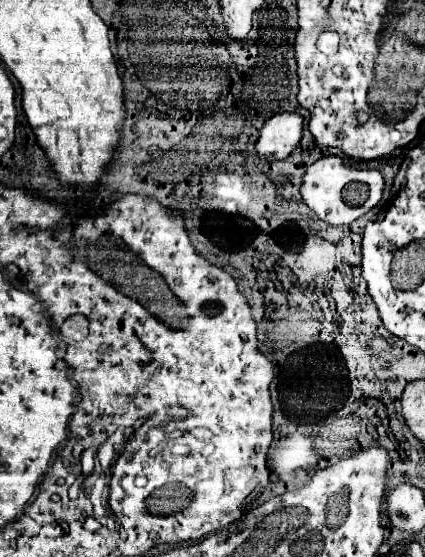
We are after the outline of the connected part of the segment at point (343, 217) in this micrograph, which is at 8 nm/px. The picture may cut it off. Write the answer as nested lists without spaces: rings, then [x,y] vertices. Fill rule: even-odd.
[[[326,156],[316,160],[302,176],[302,202],[316,214],[318,220],[324,220],[330,226],[346,226],[364,216],[368,210],[372,210],[380,198],[382,198],[382,188],[384,188],[384,178],[376,170],[356,170],[352,166],[346,166],[340,156]],[[352,190],[352,194],[366,194],[364,202],[360,206],[348,206],[344,202],[342,192]]]

